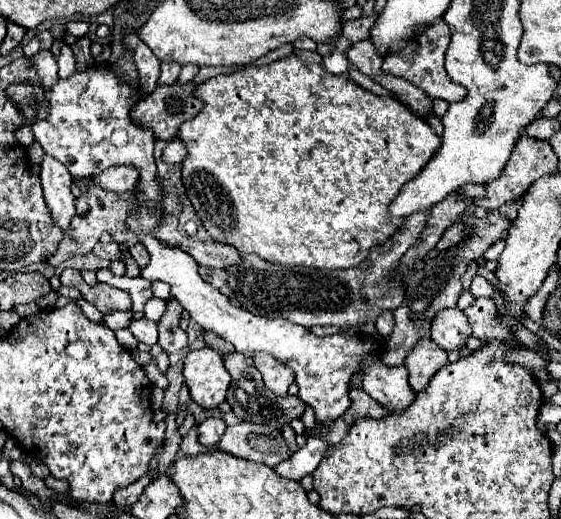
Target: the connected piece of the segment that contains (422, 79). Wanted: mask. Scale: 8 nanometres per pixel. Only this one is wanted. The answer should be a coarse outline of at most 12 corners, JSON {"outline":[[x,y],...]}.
{"outline":[[446,21],[430,25],[382,71],[408,79],[430,99],[462,101],[466,89],[444,69]]}

